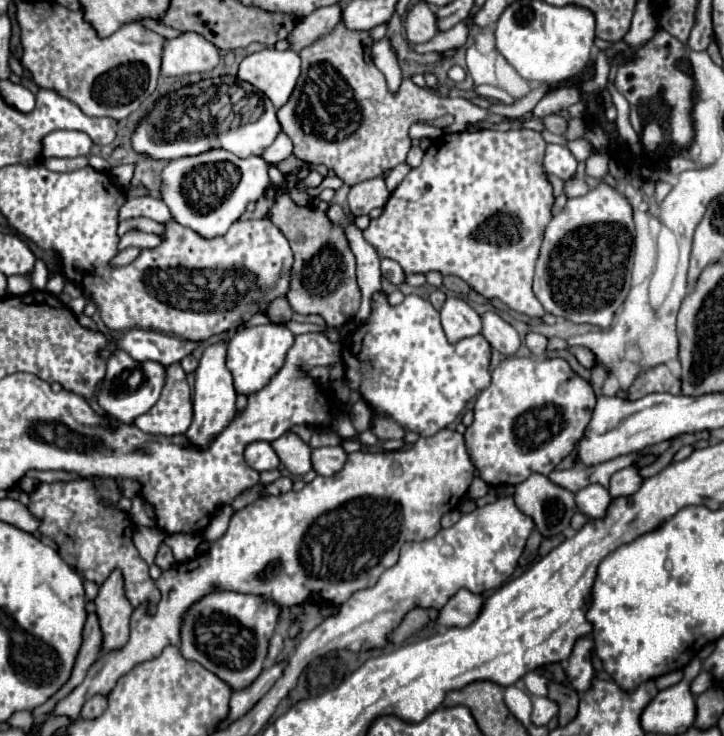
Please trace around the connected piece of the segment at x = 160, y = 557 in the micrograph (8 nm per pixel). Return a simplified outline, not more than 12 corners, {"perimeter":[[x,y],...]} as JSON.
{"perimeter":[[166,544],[156,554],[156,566],[168,570],[174,564],[172,550]]}

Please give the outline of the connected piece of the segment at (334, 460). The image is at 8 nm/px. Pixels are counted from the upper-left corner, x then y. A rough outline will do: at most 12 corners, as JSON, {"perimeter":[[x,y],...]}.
{"perimeter":[[342,446],[312,448],[312,466],[332,476],[348,454]]}

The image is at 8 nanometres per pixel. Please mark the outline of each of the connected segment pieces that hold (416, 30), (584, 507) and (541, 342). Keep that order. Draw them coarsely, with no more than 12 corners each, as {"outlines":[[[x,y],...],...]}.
{"outlines":[[[426,2],[408,10],[404,26],[410,44],[436,36],[436,16]],[[598,484],[576,492],[578,510],[588,518],[602,518],[610,492]],[[538,332],[526,334],[526,346],[536,356],[544,354],[546,338]]]}

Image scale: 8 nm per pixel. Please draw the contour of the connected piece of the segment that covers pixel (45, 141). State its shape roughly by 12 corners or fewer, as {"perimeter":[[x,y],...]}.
{"perimeter":[[56,130],[42,138],[44,158],[90,154],[84,132]]}

